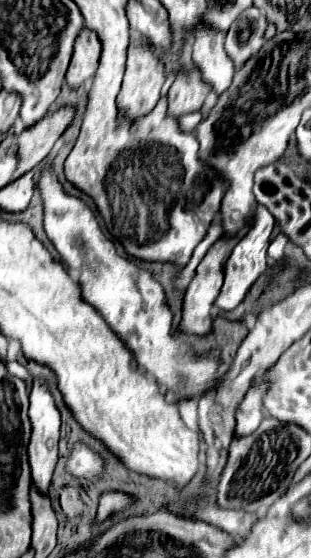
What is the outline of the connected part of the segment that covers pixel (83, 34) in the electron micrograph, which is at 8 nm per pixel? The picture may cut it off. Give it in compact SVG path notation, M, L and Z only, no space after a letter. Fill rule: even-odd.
M82 28L76 44L74 44L74 56L70 60L70 68L66 72L66 84L70 88L78 88L84 82L88 82L98 68L98 60L100 60L100 40L96 36L96 32Z

